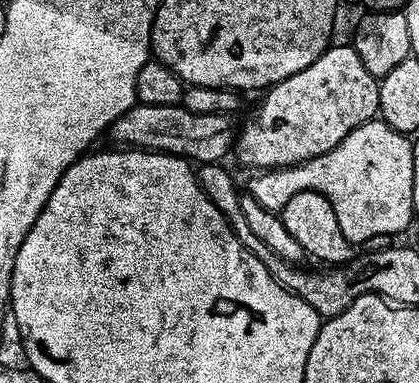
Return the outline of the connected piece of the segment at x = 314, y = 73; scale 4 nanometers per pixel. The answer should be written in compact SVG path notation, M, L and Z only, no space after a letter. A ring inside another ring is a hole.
M348 43L337 44L325 49L324 54L319 58L315 58L315 62L311 62L311 66L307 66L307 70L299 70L299 74L291 74L291 78L283 78L283 82L273 85L264 93L265 96L261 100L261 105L250 114L245 120L245 125L240 125L239 131L235 136L235 157L241 164L246 164L252 170L268 170L270 168L290 168L296 164L307 162L311 158L315 158L319 154L327 154L327 150L331 150L335 146L339 146L339 142L343 142L343 138L347 138L347 134L351 134L351 130L355 130L359 126L363 126L367 121L374 119L379 112L379 80L371 74L371 70L367 70L367 66L363 66L363 58L359 58L359 54Z

